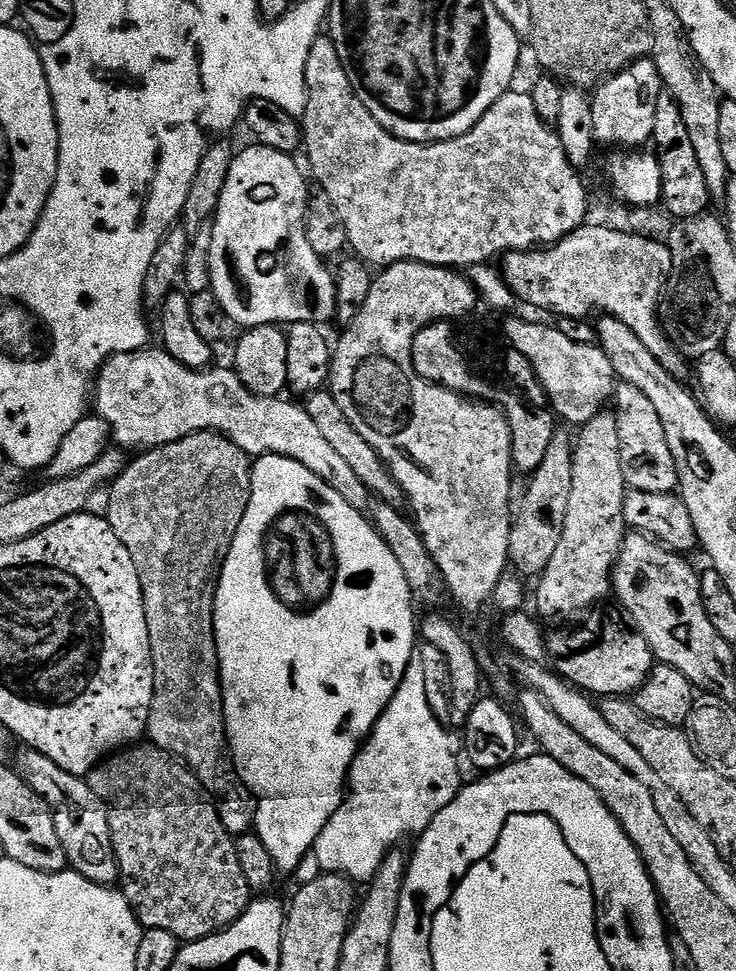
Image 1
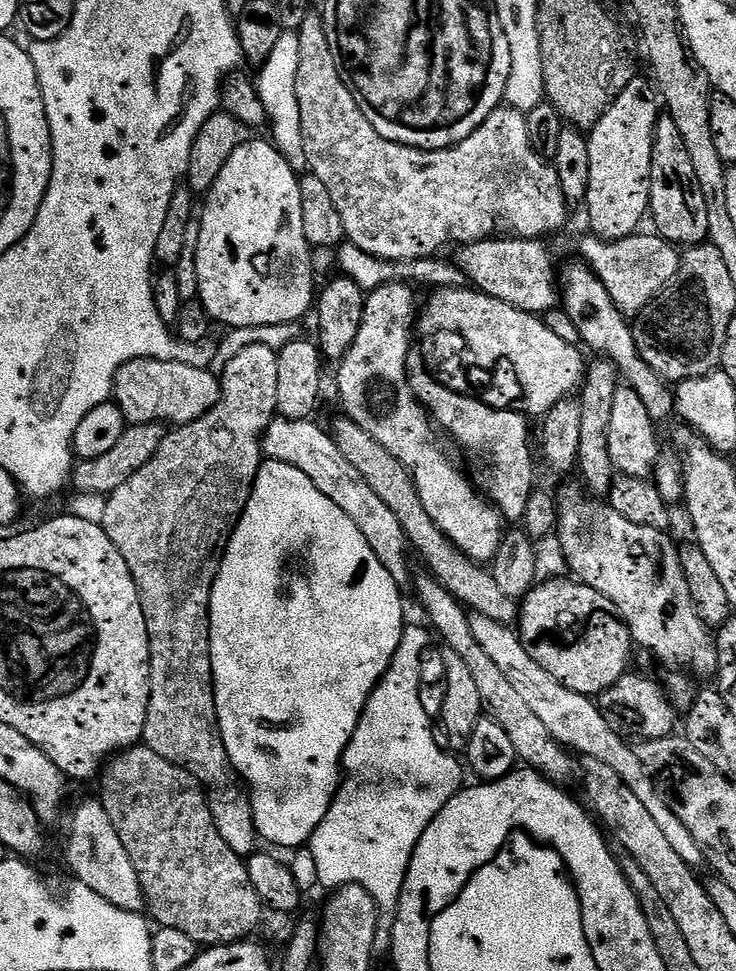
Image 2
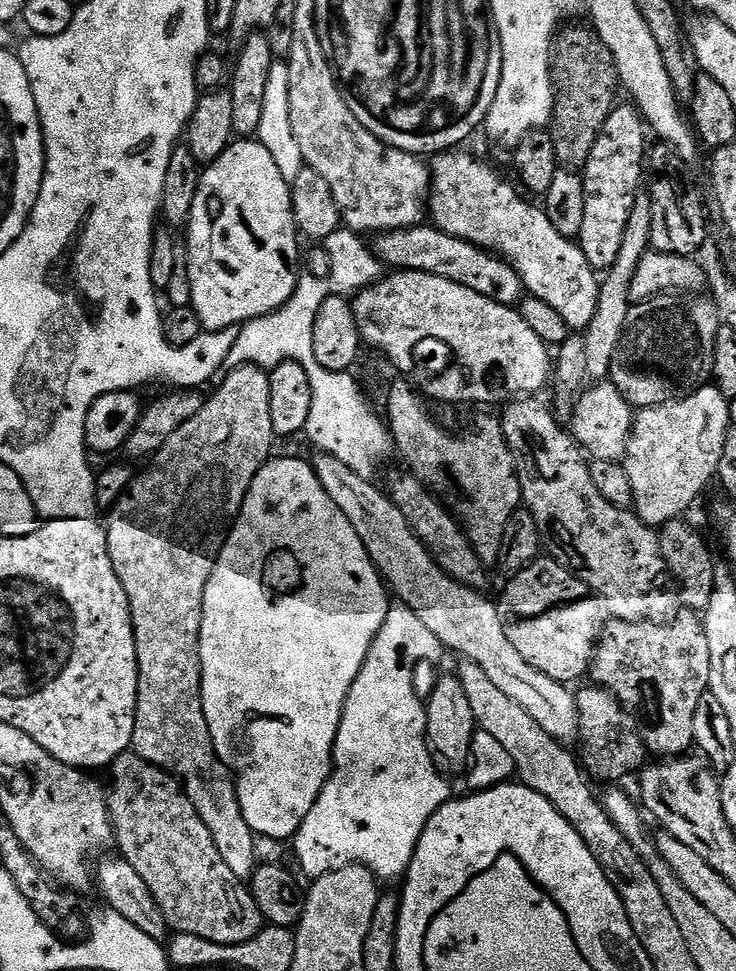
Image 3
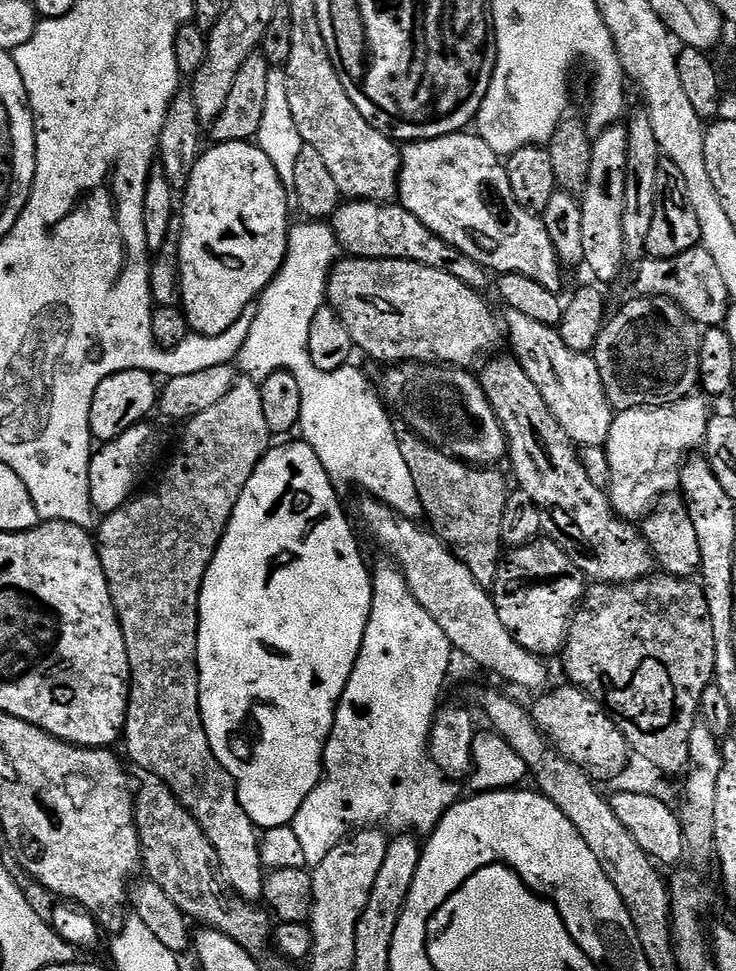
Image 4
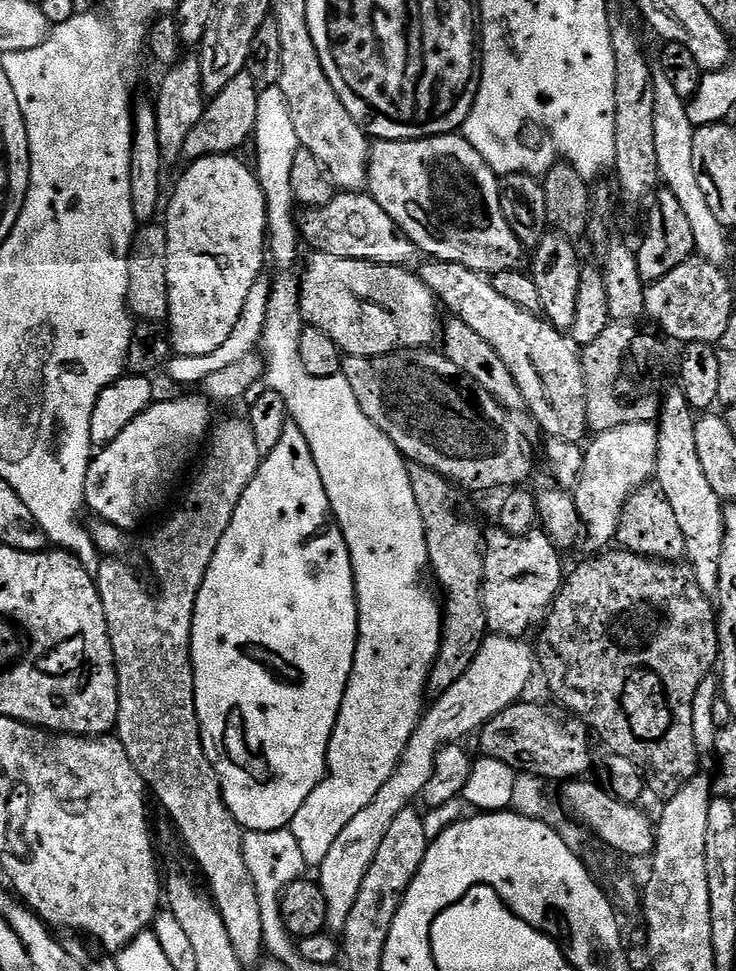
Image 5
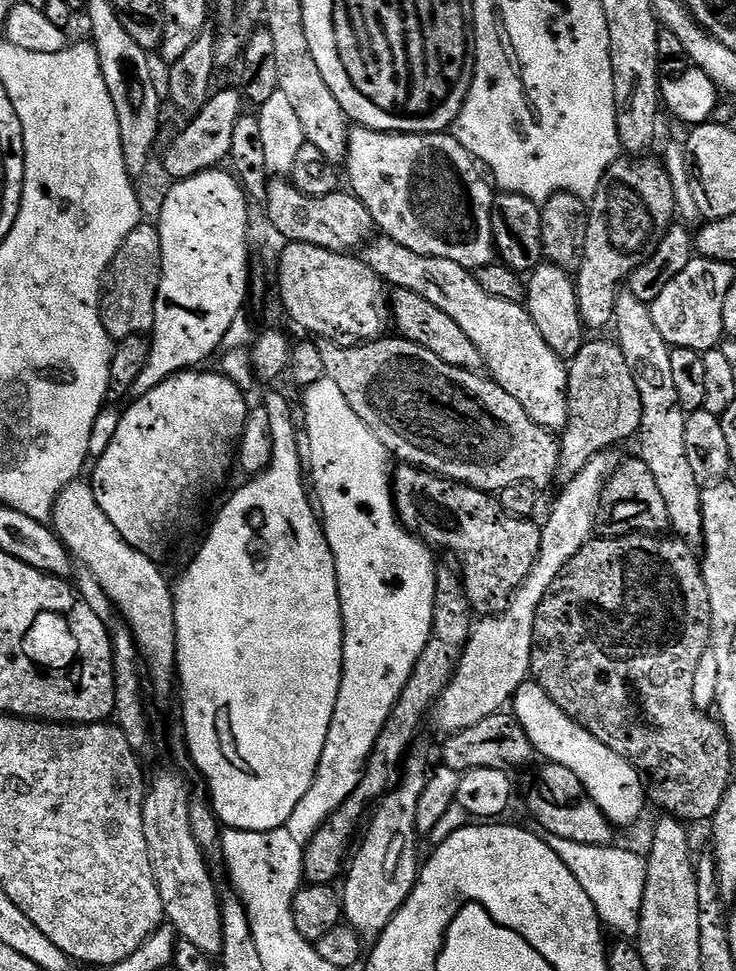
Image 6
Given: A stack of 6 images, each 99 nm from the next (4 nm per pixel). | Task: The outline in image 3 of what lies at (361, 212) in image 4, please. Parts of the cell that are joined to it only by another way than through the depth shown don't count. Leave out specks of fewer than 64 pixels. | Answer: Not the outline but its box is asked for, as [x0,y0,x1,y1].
[375,226,526,306]

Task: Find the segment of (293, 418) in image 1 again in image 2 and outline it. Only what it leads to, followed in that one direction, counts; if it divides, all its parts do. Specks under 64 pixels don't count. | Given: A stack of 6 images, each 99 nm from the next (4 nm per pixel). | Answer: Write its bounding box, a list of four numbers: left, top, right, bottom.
[114,360,410,585]

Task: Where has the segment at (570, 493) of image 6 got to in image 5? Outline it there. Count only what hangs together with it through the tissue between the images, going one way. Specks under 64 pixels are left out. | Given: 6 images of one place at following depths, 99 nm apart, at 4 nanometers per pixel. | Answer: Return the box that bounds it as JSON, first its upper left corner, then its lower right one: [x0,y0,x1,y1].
[318,423,658,931]

